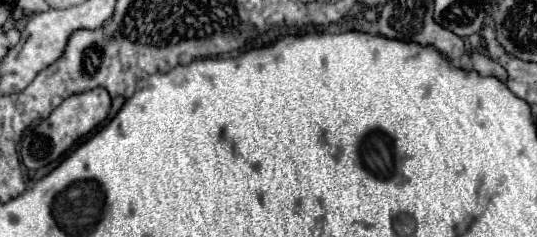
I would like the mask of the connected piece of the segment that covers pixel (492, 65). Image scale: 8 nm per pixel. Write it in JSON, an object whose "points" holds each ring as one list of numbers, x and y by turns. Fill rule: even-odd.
{"points":[[473,53,473,69,479,71,481,75,495,75,501,81,507,81,507,73,501,65,497,65,497,61,493,61,489,55,485,53]]}

